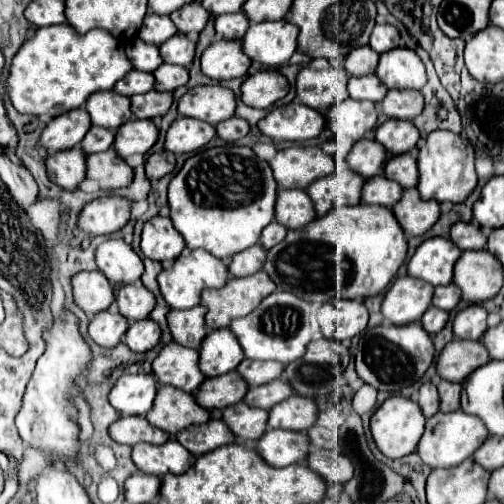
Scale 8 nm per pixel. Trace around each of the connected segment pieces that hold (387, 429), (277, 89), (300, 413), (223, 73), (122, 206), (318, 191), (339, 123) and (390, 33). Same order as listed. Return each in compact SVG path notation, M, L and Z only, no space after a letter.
M392 395L372 415L370 431L380 453L390 459L398 459L416 449L424 433L424 423L426 419L418 403Z
M258 71L242 83L242 101L248 107L268 109L288 93L290 85L278 71Z
M294 395L270 409L268 427L288 431L308 431L316 423L318 407L312 399Z
M216 41L204 49L202 57L202 73L210 79L224 81L234 77L244 77L250 59L242 53L242 45L238 41Z
M108 195L84 205L78 227L88 235L112 235L120 231L130 219L130 201L124 197Z
M336 169L332 175L314 181L306 191L318 217L340 205L358 205L364 179L350 169Z
M346 99L344 103L336 103L326 111L328 129L332 131L334 140L344 137L346 146L364 137L376 125L376 107L372 101L354 101Z
M378 23L370 35L370 47L376 53L384 53L384 51L398 47L398 41L400 41L400 33L392 25L380 25Z

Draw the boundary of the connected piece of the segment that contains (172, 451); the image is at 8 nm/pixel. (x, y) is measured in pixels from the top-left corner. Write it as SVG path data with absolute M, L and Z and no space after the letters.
M168 439L164 445L138 443L132 449L132 461L142 473L162 477L166 473L182 475L194 465L196 457L190 451L184 451L176 439Z

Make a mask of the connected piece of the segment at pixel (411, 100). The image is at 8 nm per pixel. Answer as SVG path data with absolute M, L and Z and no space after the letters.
M392 89L378 103L378 111L384 113L386 117L390 117L390 119L406 119L406 121L412 121L416 115L420 115L422 107L424 107L424 101L422 101L420 91Z

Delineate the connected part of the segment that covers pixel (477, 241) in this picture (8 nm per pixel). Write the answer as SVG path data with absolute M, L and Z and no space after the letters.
M462 221L454 223L452 231L450 231L450 239L462 251L466 251L466 249L484 249L486 247L486 235L478 227L474 227L472 223L462 223Z

